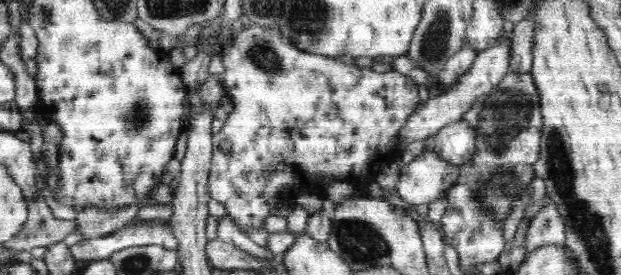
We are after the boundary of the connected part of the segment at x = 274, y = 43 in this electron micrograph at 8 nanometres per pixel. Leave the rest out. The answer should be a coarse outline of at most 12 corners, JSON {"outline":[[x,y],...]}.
{"outline":[[247,24],[210,197],[246,234],[321,181],[373,182],[411,77]]}

